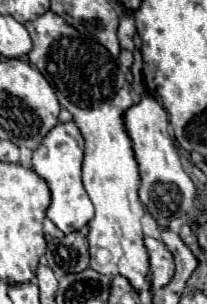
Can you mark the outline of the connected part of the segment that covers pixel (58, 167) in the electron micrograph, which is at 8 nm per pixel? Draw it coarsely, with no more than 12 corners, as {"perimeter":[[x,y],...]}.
{"perimeter":[[57,123],[33,151],[47,181],[47,217],[81,231],[93,203],[81,183],[83,137]]}

